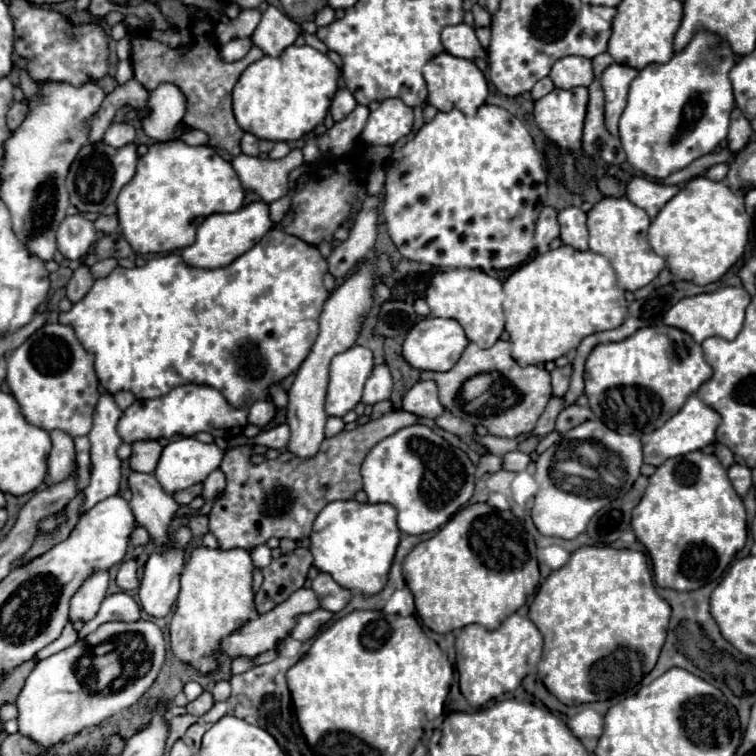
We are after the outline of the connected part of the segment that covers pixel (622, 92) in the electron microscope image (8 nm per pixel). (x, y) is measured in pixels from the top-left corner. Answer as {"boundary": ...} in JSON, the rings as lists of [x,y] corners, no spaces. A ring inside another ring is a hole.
{"boundary":[[[611,63],[609,69],[601,73],[601,85],[605,91],[605,125],[613,135],[617,135],[617,121],[625,109],[629,83],[637,77],[637,73],[637,69],[619,63]]]}

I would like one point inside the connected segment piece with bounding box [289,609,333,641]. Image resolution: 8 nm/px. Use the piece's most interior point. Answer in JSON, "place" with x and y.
{"place":[307,625]}

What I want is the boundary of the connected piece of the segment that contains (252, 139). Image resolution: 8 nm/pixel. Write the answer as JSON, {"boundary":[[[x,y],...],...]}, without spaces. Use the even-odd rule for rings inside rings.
{"boundary":[[[245,133],[243,139],[241,139],[241,151],[245,155],[251,155],[251,157],[257,157],[259,155],[259,147],[257,147],[257,137],[251,135],[251,133]]]}

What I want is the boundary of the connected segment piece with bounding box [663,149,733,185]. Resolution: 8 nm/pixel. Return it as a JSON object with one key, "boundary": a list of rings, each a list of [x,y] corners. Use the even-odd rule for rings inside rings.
{"boundary":[[[723,149],[723,151],[719,151],[719,153],[707,153],[707,155],[699,157],[699,159],[695,159],[689,167],[671,173],[667,179],[663,179],[663,183],[665,183],[665,185],[679,185],[681,181],[685,183],[685,181],[689,181],[689,179],[693,179],[693,177],[703,175],[711,165],[731,161],[731,157],[733,157],[733,155],[731,155],[727,149]]]}

